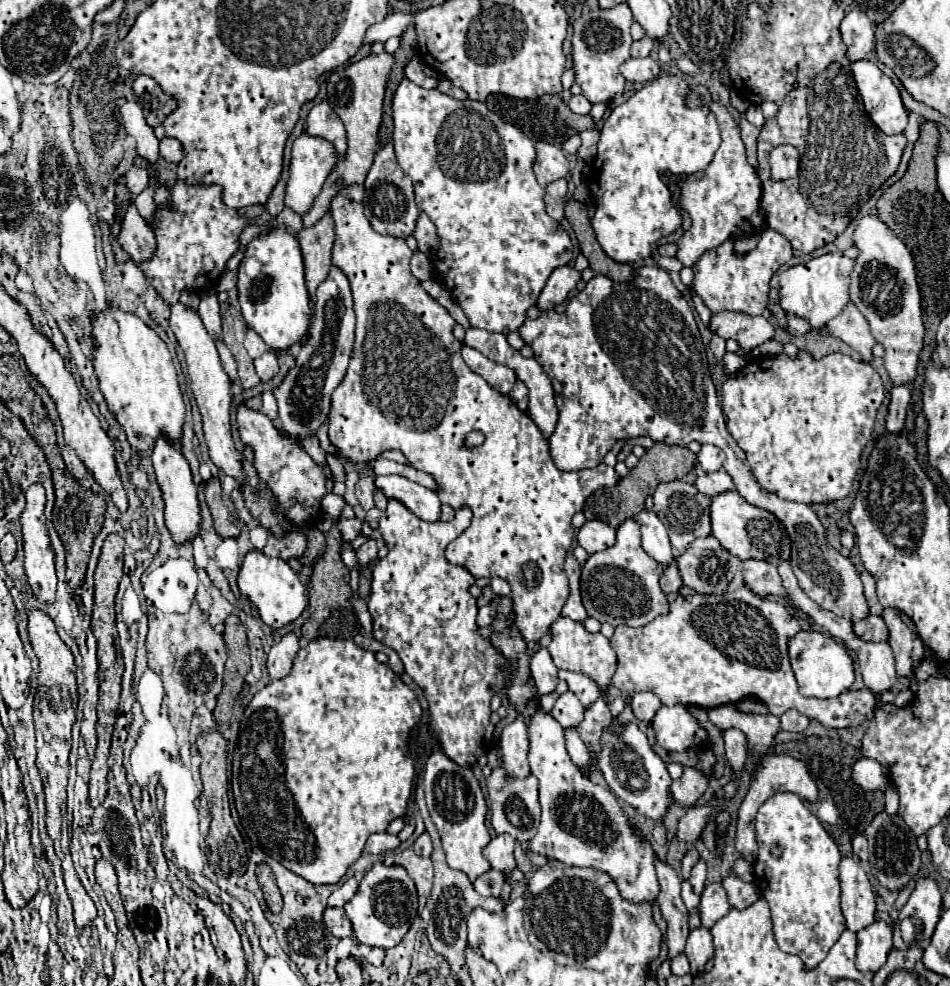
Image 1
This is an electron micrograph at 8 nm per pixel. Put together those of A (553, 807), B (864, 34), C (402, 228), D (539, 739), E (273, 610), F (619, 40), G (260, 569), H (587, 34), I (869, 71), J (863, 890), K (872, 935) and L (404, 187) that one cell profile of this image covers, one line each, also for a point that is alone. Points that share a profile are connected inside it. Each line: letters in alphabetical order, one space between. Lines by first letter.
A D
B
C L
E G
F H
I
J
K

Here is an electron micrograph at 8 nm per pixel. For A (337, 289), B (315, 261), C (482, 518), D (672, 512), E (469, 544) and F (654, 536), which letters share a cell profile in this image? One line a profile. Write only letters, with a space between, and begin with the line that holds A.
A
B
C E
D
F

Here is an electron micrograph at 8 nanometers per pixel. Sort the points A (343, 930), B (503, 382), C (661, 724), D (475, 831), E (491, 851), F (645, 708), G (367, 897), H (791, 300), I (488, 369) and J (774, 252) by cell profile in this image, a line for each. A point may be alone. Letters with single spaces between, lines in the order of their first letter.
A
B I
C
D
E
F
G
H
J

